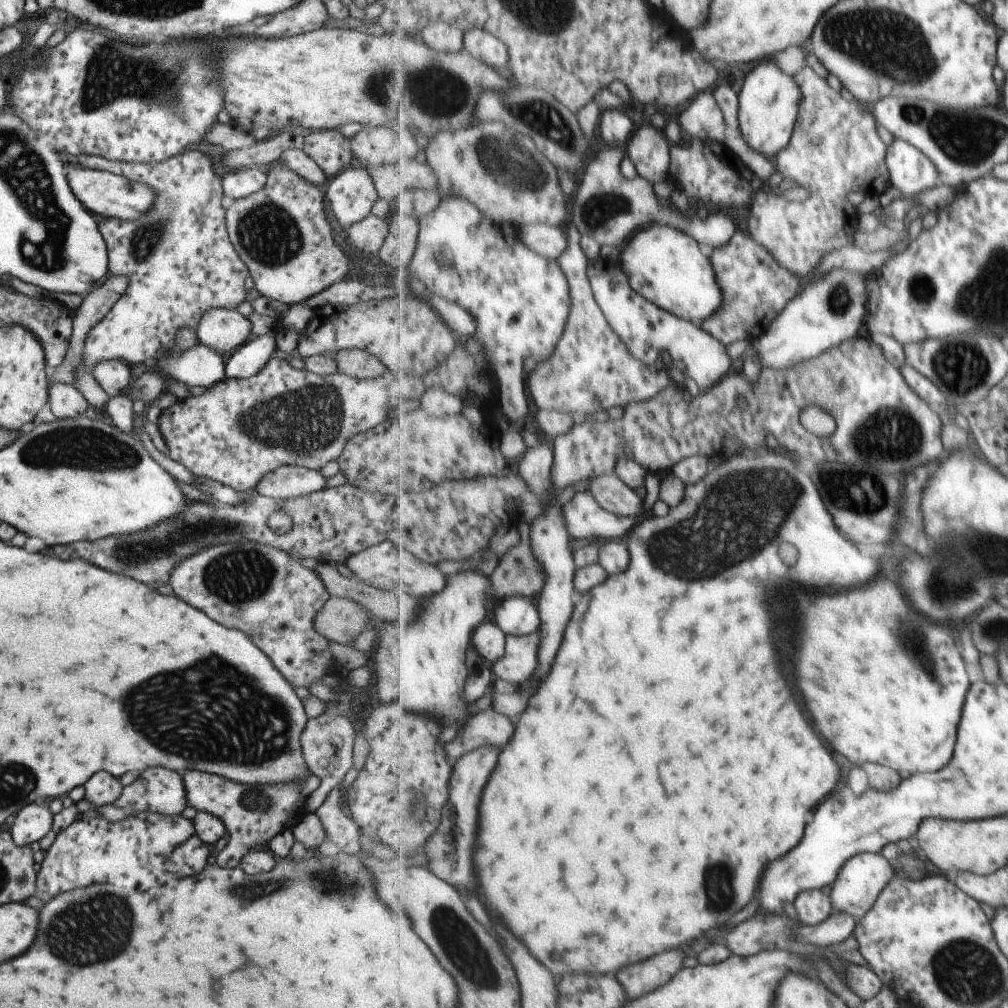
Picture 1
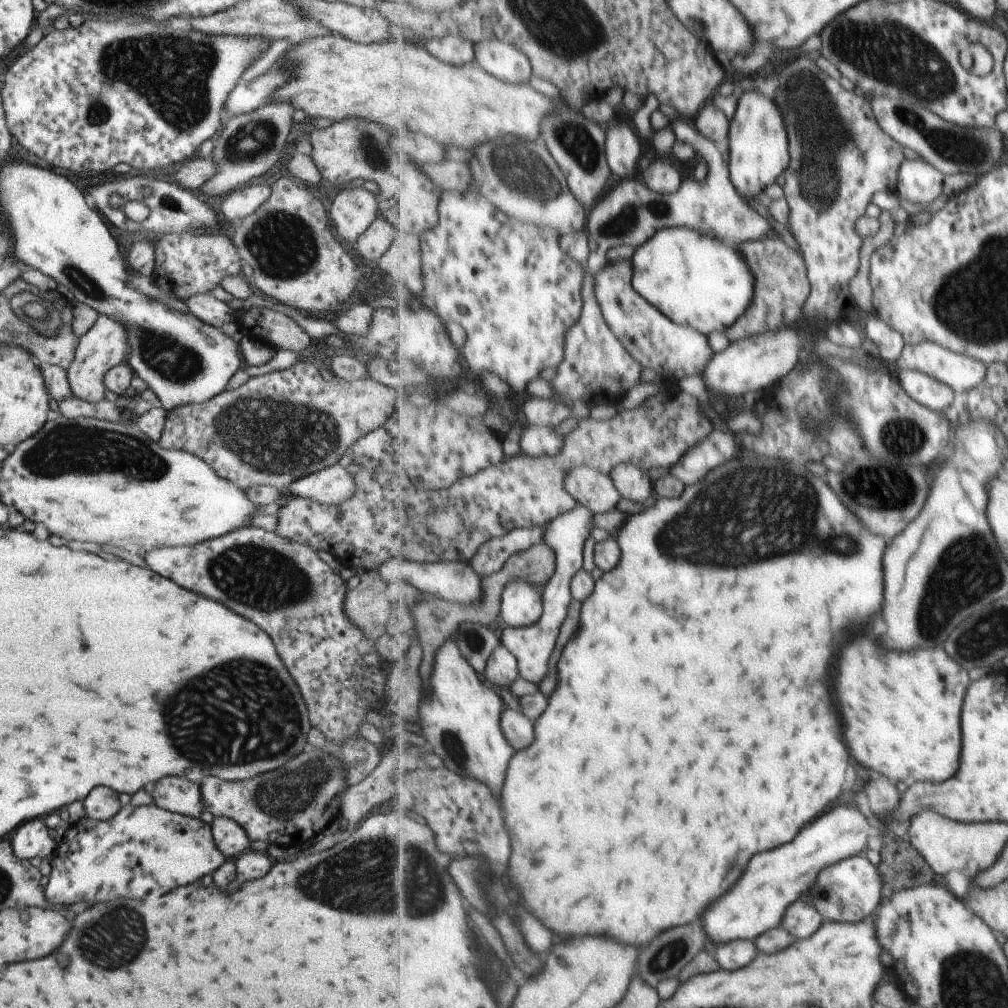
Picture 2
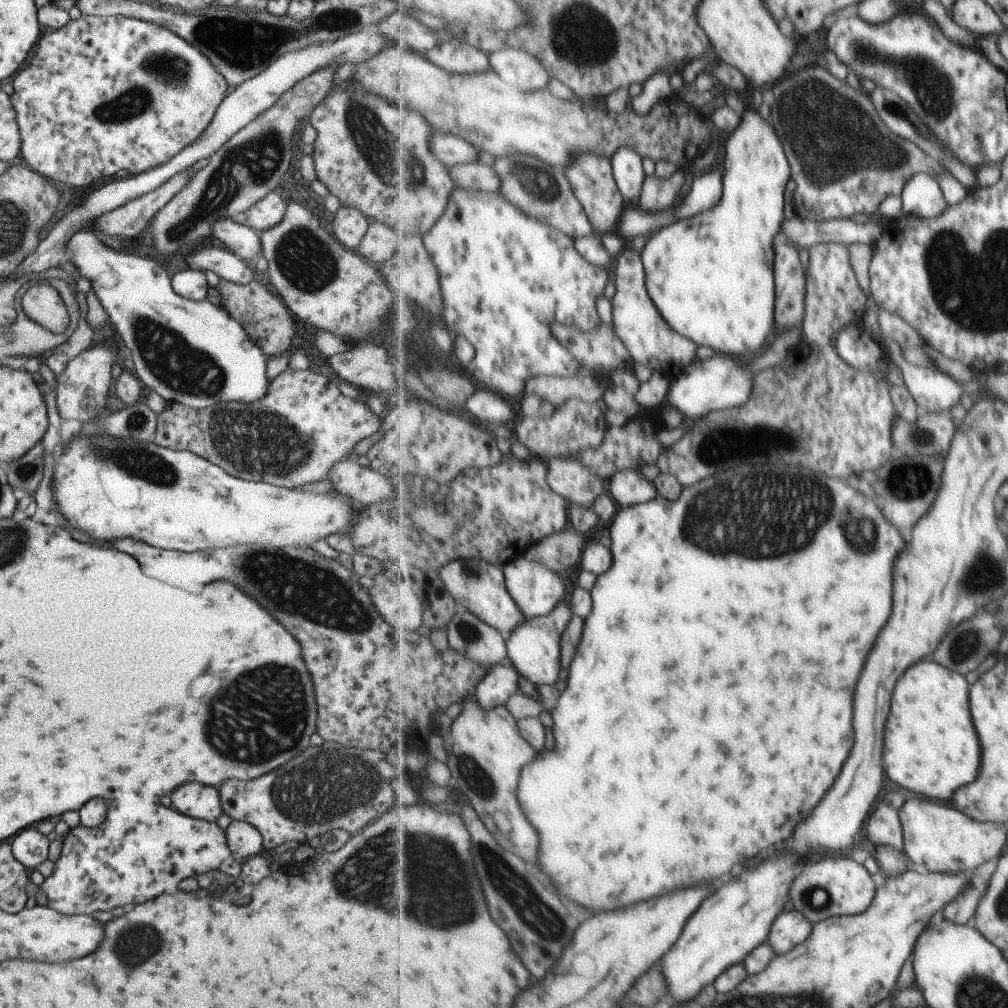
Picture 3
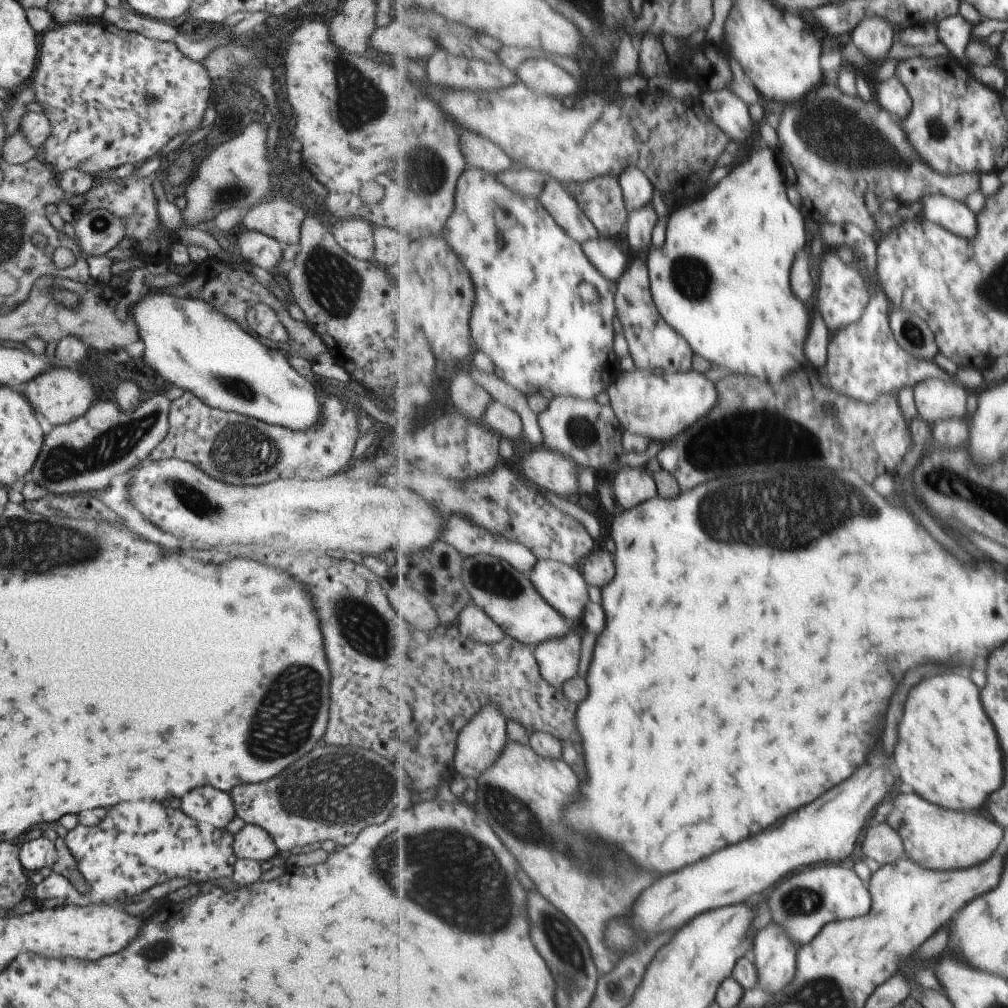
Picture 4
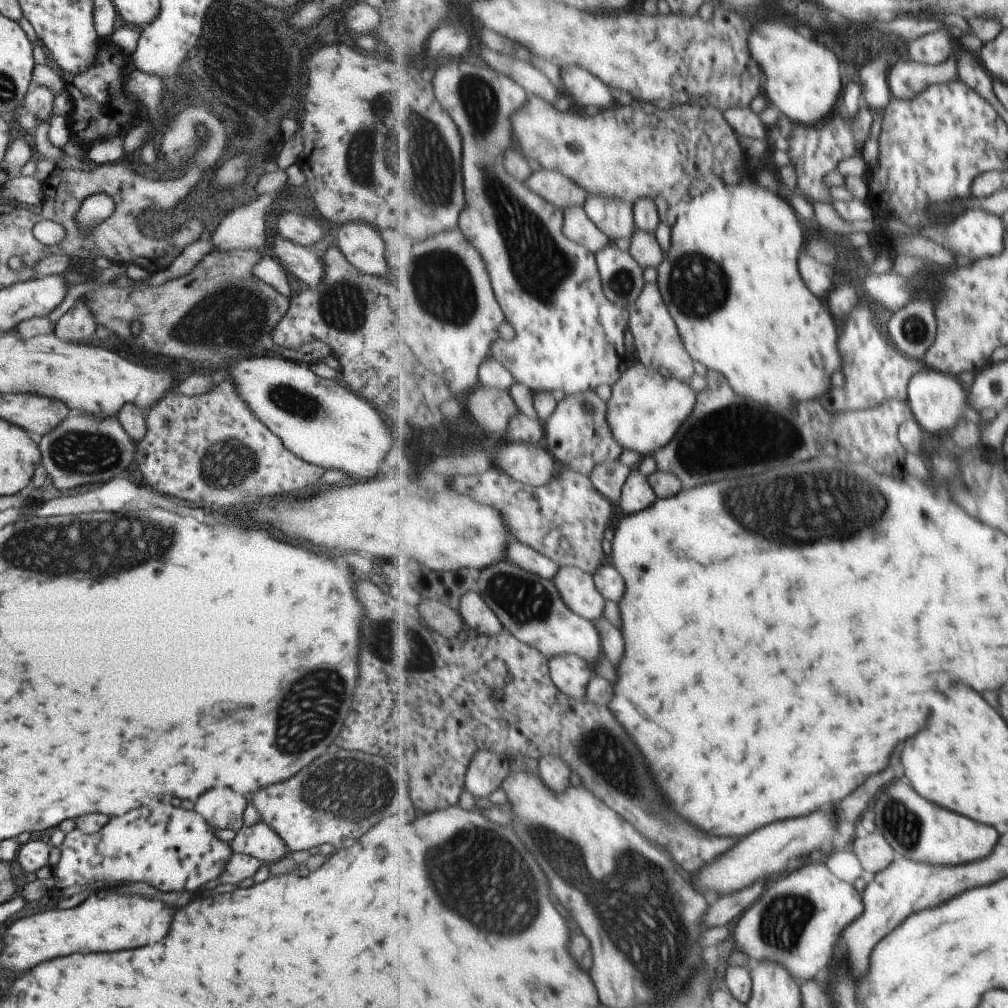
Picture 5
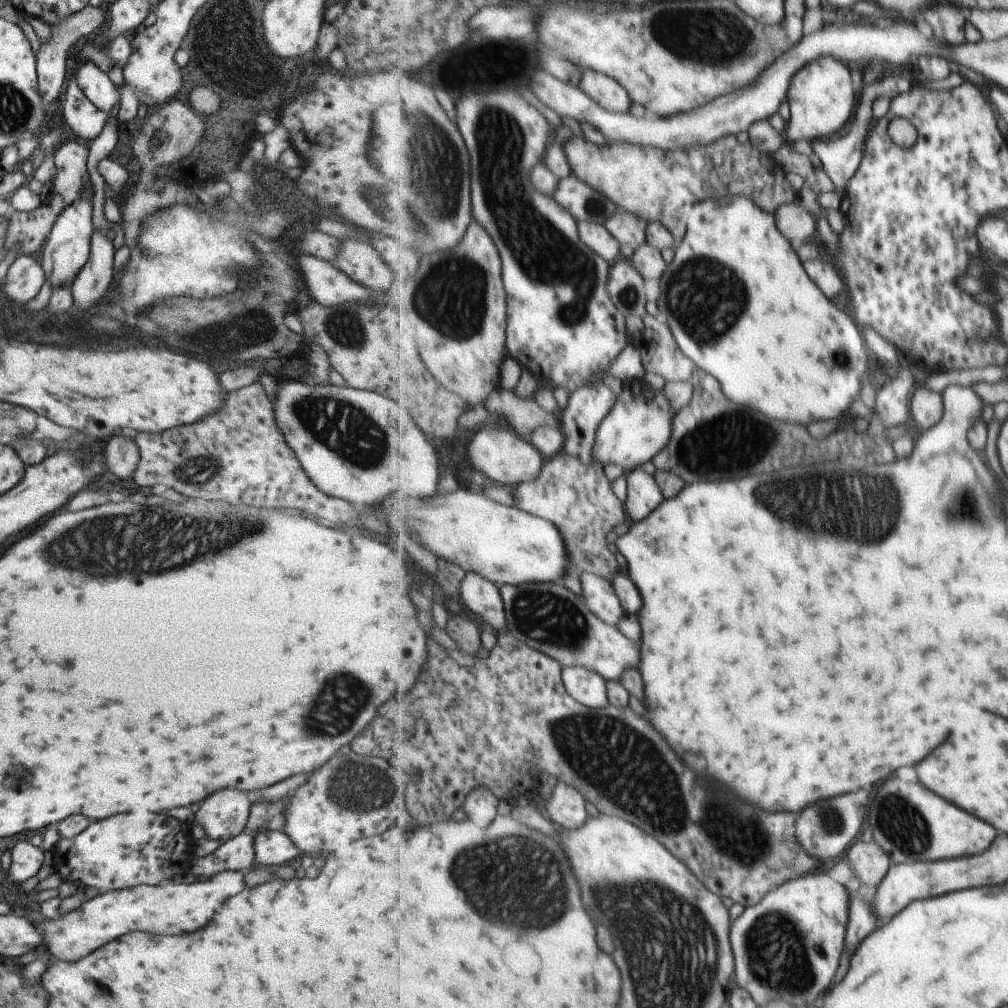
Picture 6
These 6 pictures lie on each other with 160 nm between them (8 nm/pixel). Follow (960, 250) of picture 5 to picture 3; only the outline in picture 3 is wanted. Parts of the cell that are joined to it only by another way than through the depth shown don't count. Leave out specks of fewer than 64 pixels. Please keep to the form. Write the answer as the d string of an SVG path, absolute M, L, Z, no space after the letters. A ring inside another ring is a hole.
M919 173L911 178L905 184L901 197L904 214L912 218L935 219L950 207L943 198L939 182L929 173Z

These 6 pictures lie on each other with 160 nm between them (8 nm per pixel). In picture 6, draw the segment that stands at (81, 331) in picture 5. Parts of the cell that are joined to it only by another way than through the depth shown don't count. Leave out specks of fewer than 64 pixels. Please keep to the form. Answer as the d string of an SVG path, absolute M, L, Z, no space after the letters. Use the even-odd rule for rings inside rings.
M109 223L107 230L101 234L93 234L90 238L89 260L81 268L81 272L75 276L71 284L71 300L75 310L93 310L109 286L111 280L111 258L113 248L109 238Z

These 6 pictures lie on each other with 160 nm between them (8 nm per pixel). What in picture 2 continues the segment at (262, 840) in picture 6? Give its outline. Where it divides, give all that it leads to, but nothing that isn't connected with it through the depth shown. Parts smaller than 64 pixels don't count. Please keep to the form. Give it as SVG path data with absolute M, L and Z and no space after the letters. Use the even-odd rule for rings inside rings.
M214 817L210 828L215 846L226 860L231 860L244 850L250 850L251 840L247 838L247 834L237 822L229 818Z

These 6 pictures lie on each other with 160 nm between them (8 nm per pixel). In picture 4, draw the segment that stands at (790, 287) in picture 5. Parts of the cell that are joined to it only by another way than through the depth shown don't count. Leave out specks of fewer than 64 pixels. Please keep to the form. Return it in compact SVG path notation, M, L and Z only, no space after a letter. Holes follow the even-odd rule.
M767 147L753 148L746 160L743 162L735 160L735 168L730 170L729 176L723 178L713 190L709 190L699 202L673 211L666 225L666 243L661 248L651 249L648 252L646 262L650 269L650 290L659 313L672 328L677 330L678 334L689 342L694 354L701 356L718 368L721 366L721 368L729 368L737 374L755 374L755 376L779 380L779 378L791 374L793 370L797 370L807 360L803 346L805 346L805 338L809 334L811 316L809 316L809 308L799 298L795 298L795 294L791 290L791 266L795 262L795 254L798 258L798 254L807 246L809 234L805 228L806 218L802 215L801 209L797 210L793 206L793 202L789 200L787 187L786 176L777 160L775 150Z

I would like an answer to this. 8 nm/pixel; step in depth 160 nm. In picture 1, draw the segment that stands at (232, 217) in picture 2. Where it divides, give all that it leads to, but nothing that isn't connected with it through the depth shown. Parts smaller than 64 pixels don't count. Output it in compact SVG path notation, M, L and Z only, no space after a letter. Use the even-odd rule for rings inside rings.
M252 166L233 169L230 173L221 172L220 176L222 194L233 199L257 192L265 184L266 179L265 172Z

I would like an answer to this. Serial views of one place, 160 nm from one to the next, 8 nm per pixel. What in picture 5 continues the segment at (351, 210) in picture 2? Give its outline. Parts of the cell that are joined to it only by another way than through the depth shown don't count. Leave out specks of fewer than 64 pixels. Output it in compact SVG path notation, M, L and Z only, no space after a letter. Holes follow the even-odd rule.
M360 222L343 224L339 225L335 238L341 256L358 272L377 278L386 276L389 268L377 230Z

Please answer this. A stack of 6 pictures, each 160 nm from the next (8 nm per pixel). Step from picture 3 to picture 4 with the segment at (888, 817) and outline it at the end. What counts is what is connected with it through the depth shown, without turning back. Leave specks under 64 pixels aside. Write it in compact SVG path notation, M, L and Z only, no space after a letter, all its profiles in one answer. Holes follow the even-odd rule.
M887 821L878 825L871 822L865 831L865 836L861 840L859 846L861 846L863 852L865 852L863 858L875 868L895 863L901 856L903 856L903 854L905 854L901 834L899 834L899 832L897 832L897 830L895 830L895 828L893 828Z

